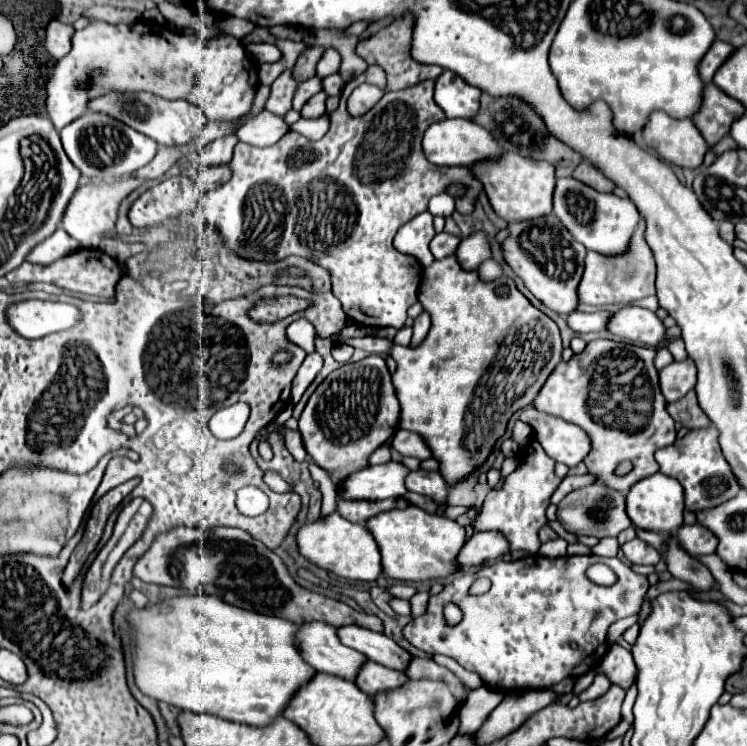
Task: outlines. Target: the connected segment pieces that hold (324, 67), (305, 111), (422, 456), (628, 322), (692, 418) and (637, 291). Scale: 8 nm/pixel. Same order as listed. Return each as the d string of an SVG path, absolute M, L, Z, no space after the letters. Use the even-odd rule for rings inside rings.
M327 48L327 52L323 54L323 58L317 64L317 76L325 78L325 76L331 76L331 74L337 74L339 68L341 68L339 52L333 50L333 48Z
M319 92L315 96L311 96L305 106L301 108L301 116L303 118L317 118L321 114L325 114L325 100L327 100L327 94L325 92Z
M397 430L395 434L395 450L399 450L403 456L415 456L419 460L427 460L431 456L431 450L429 446L425 444L425 440L415 434L415 432L409 432L409 430ZM409 450L409 452L407 452ZM425 450L425 452L421 452Z
M641 306L621 308L611 318L609 332L619 336L623 342L637 344L637 346L657 348L659 344L663 344L673 354L673 358L679 362L687 358L683 338L667 336L667 328L663 320L647 308L641 308Z
M691 390L685 398L667 404L669 414L673 416L675 422L681 422L685 428L695 430L695 428L709 428L713 426L713 422L705 416L705 412L701 410L699 402L697 402L697 394L695 390Z
M641 218L625 252L615 256L605 256L593 250L587 252L579 298L581 304L609 306L609 304L631 304L647 296L655 296L655 258L653 250L645 240L645 218Z

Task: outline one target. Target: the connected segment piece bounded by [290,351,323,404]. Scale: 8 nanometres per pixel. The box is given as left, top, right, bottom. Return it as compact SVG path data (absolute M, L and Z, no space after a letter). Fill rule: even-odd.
M317 351L308 354L292 382L291 401L296 404L313 382L323 366L323 359Z

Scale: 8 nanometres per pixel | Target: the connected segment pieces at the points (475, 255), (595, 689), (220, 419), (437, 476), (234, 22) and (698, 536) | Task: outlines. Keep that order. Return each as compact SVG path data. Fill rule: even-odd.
M477 230L461 240L457 248L457 258L465 270L475 270L487 258L491 258L489 236L483 230Z
M597 674L597 678L593 680L593 684L579 694L579 700L595 700L595 698L599 698L609 686L611 686L611 680L605 678L603 674Z
M237 402L229 408L221 408L209 420L209 428L217 438L235 438L243 430L247 418L249 418L249 406L245 402Z
M415 470L407 478L407 490L423 494L437 504L445 504L449 498L449 484L441 476L441 472L427 472L427 470Z
M225 18L223 22L219 22L219 26L221 26L227 34L231 34L231 36L235 36L235 38L239 38L239 40L253 30L253 24L247 22L247 20L241 20L241 18Z
M699 524L681 526L675 534L675 540L683 550L687 550L687 554L693 554L693 556L713 554L717 548L717 538L707 528L701 528Z

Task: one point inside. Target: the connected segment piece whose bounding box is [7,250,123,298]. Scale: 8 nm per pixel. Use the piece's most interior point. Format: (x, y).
(97, 275)

